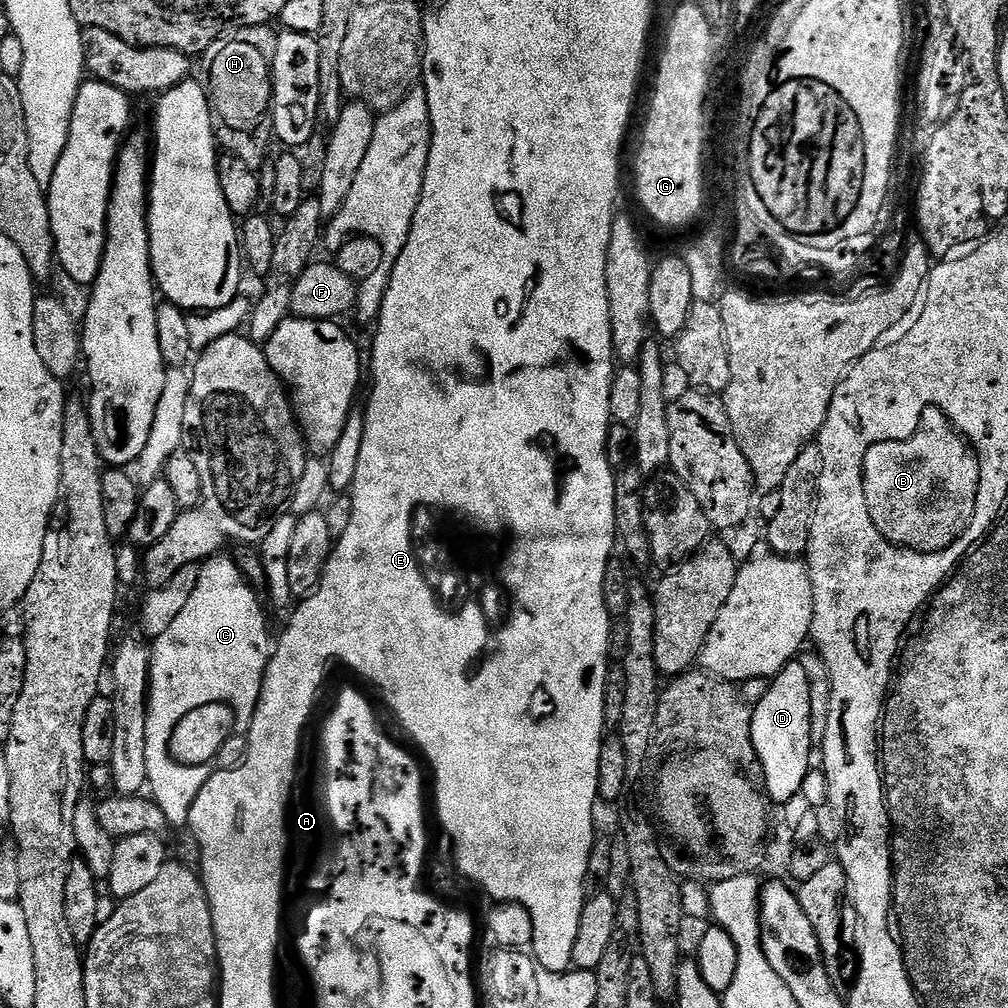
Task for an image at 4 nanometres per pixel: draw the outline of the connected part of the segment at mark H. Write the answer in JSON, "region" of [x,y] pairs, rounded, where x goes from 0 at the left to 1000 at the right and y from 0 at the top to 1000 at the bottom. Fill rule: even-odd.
{"region":[[[257,24],[251,28],[237,28],[231,32],[223,32],[217,36],[205,52],[201,53],[200,60],[206,63],[206,104],[210,106],[213,119],[214,142],[225,154],[240,157],[244,165],[255,169],[265,164],[266,146],[272,143],[272,128],[270,125],[270,66],[274,53],[273,31],[269,27]]]}

